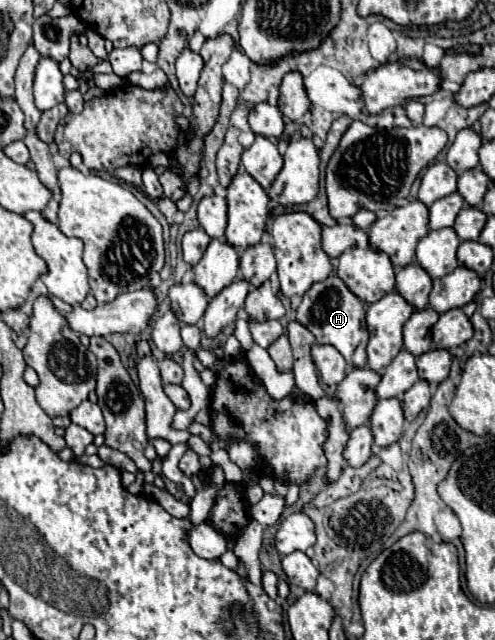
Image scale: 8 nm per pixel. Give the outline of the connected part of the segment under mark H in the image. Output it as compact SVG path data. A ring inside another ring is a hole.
M331 275L325 281L315 283L307 291L307 299L303 299L295 309L295 321L315 335L317 345L335 347L345 357L349 367L363 369L367 365L365 347L369 341L369 333L365 327L365 305L345 287L339 277Z

